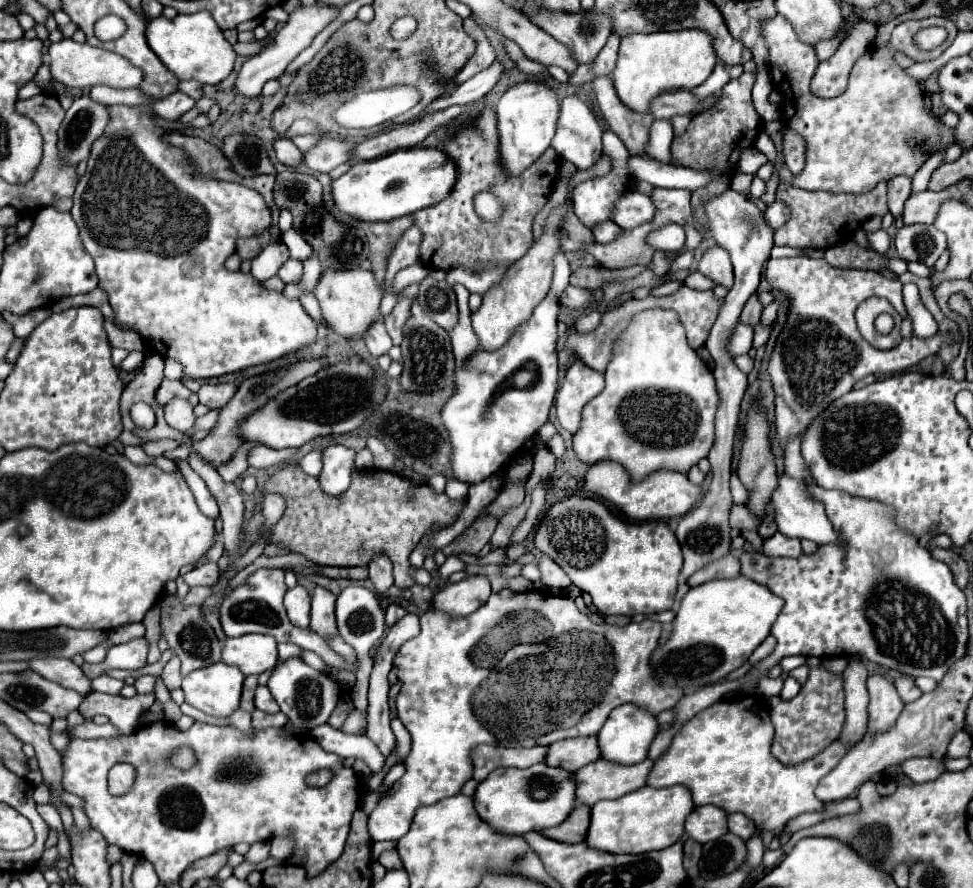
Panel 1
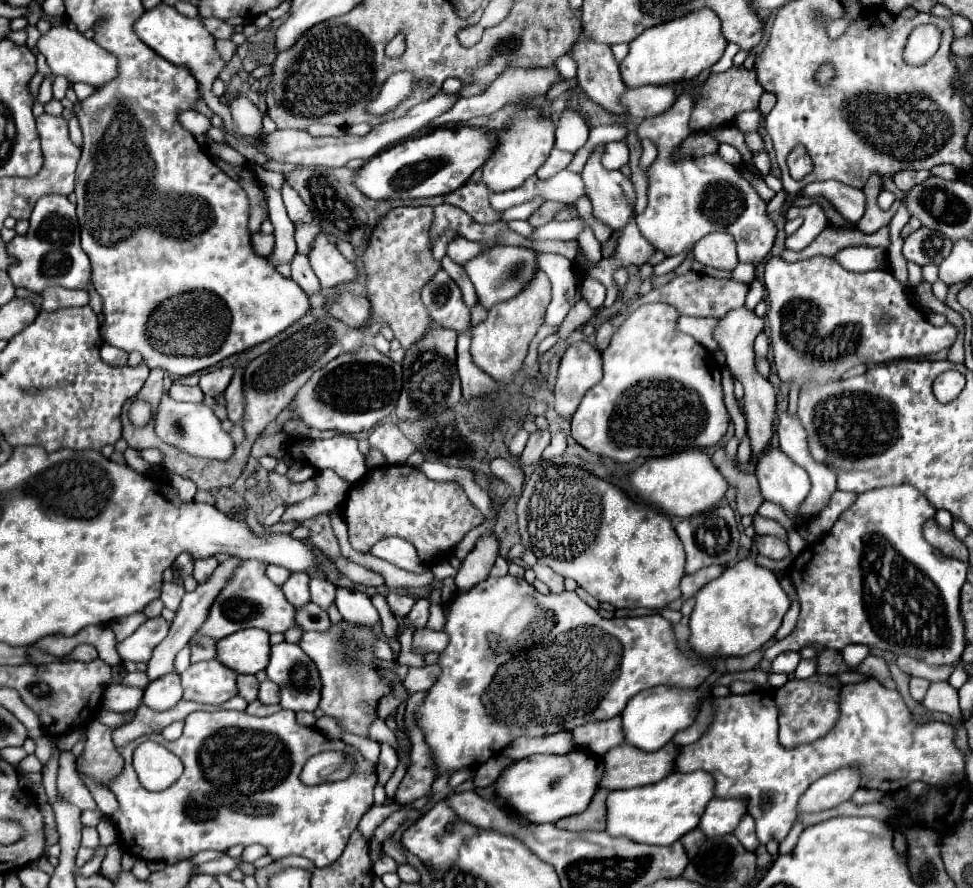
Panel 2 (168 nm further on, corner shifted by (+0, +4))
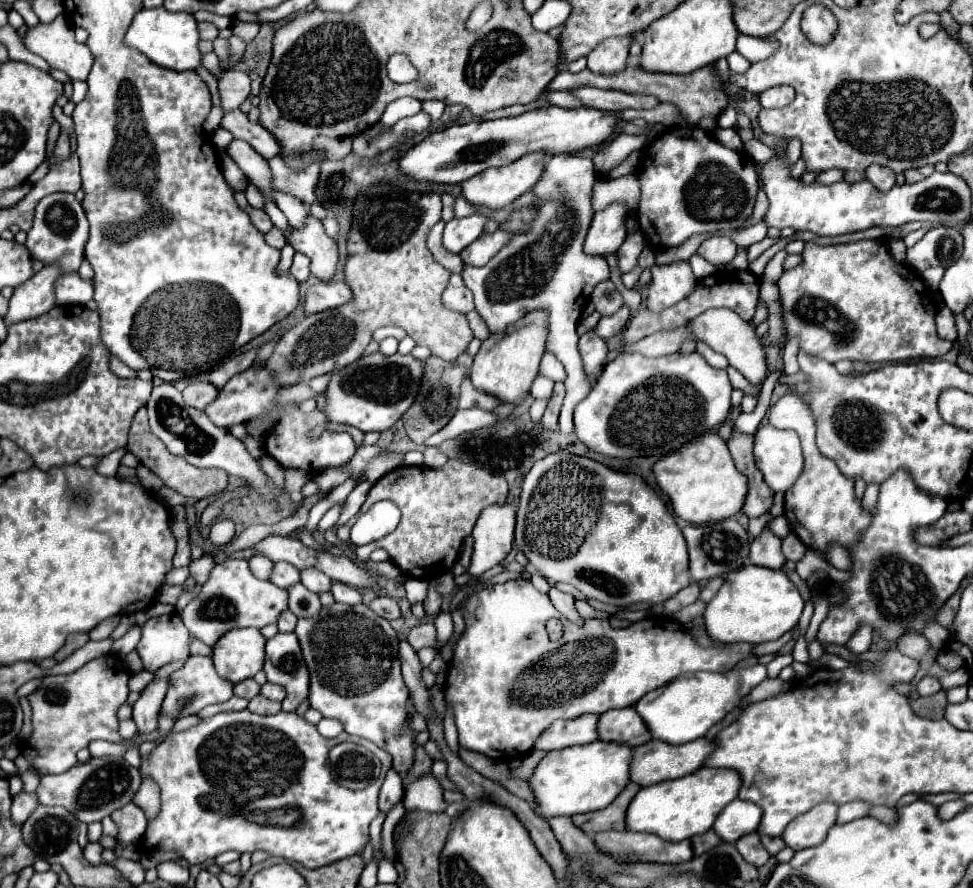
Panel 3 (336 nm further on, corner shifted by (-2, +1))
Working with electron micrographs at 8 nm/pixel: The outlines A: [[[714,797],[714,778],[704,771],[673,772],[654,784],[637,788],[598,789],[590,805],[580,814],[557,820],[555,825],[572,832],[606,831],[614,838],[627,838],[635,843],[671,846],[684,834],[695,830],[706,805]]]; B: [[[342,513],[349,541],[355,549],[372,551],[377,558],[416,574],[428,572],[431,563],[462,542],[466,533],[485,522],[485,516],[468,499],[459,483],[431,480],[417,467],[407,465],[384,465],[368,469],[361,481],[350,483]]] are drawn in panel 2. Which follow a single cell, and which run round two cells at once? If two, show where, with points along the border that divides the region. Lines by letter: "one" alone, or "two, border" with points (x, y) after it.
A: two, border (610, 790), (604, 803), (606, 808), (605, 830)
B: two, border (371, 550), (380, 539), (397, 536), (407, 540), (416, 553), (429, 564)

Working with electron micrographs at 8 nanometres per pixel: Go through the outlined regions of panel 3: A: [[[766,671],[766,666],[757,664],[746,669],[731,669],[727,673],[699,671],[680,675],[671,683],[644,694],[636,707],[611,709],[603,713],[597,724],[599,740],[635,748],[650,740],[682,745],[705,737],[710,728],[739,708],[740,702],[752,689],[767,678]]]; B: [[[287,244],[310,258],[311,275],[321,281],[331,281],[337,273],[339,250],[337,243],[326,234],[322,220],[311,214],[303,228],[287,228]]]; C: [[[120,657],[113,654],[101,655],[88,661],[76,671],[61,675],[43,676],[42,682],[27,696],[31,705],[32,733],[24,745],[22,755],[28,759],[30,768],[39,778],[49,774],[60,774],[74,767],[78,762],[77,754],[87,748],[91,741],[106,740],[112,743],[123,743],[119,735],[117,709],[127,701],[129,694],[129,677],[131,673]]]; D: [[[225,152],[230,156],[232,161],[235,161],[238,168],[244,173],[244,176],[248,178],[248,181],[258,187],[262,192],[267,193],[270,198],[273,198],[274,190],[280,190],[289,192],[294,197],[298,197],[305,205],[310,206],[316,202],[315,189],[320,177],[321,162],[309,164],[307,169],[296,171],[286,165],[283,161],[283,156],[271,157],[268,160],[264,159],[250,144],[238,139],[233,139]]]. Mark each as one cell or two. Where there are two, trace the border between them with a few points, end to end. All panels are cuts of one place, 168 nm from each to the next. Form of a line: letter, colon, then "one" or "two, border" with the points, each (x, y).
A: two, border (636, 707), (638, 715), (644, 721), (644, 725), (653, 739)
B: one
C: one
D: two, border (267, 160), (271, 174), (270, 185), (275, 189)

